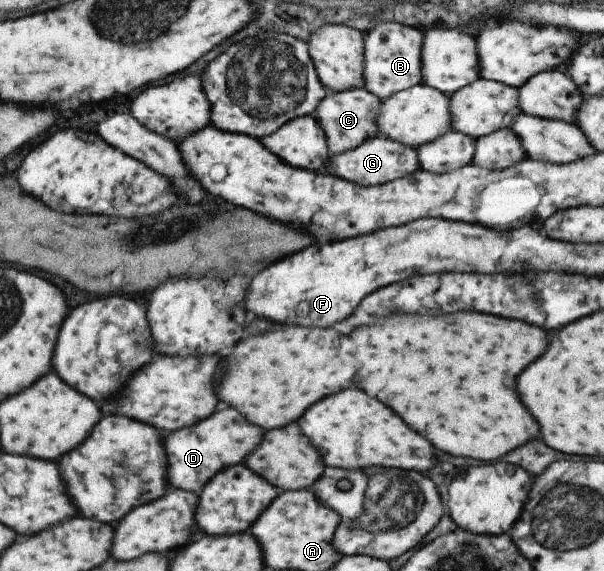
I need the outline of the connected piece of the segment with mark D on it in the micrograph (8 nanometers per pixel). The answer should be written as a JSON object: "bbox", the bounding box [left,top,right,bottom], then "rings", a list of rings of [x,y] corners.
{"bbox":[164,409,264,494],"rings":[[[219,409],[198,424],[171,433],[164,433],[168,459],[168,481],[172,489],[181,488],[200,494],[204,485],[225,468],[244,463],[264,438],[264,429],[249,423],[237,409]]]}

